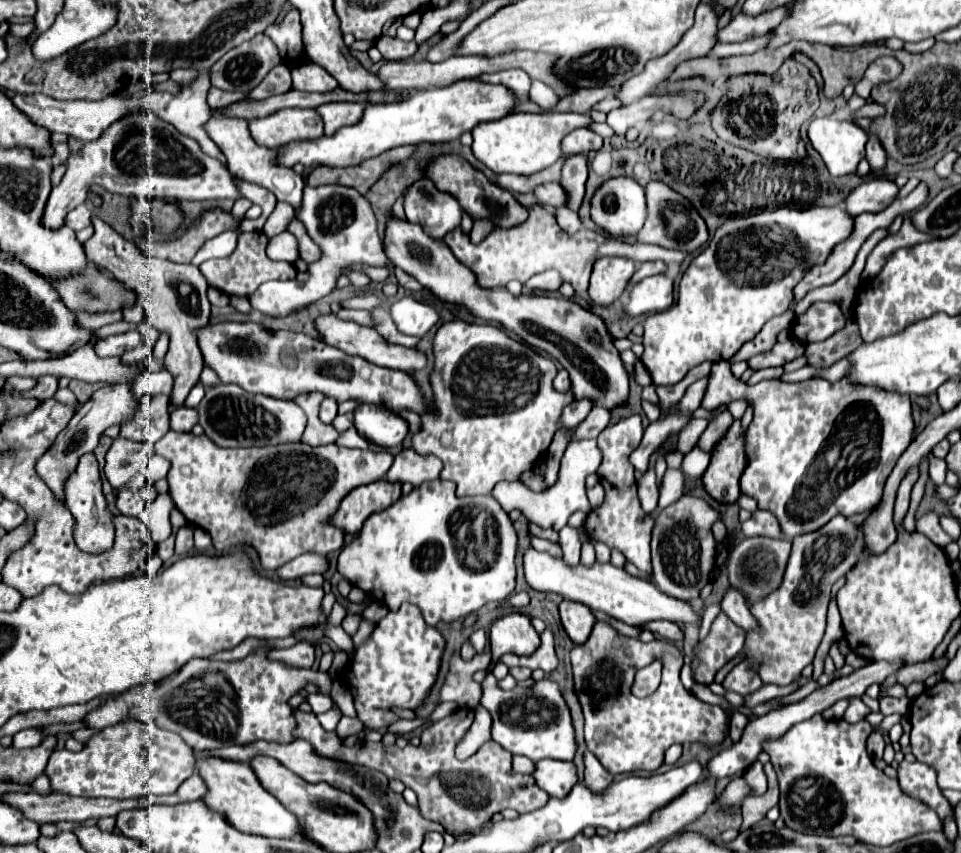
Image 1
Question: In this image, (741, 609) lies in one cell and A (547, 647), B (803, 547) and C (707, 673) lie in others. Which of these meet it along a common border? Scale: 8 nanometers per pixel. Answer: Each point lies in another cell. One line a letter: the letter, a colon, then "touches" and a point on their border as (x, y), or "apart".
A: apart
B: touches (756, 618)
C: touches (734, 621)

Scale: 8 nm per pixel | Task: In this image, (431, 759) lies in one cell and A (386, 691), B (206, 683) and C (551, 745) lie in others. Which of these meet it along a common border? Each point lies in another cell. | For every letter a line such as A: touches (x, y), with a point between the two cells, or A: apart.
A: apart
B: touches (295, 724)
C: touches (502, 747)

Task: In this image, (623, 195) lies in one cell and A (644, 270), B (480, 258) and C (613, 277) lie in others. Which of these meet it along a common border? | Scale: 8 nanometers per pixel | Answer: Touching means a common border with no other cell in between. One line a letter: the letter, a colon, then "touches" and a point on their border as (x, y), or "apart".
A: apart
B: touches (612, 235)
C: apart

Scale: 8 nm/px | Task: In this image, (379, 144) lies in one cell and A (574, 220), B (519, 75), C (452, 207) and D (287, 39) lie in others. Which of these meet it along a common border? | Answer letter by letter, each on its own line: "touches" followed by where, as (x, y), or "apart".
A: apart
B: touches (500, 84)
C: apart
D: apart

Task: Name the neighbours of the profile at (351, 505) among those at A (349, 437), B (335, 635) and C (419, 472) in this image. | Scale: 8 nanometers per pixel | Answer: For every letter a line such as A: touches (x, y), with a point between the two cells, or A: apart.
A: apart
B: apart
C: touches (392, 482)

